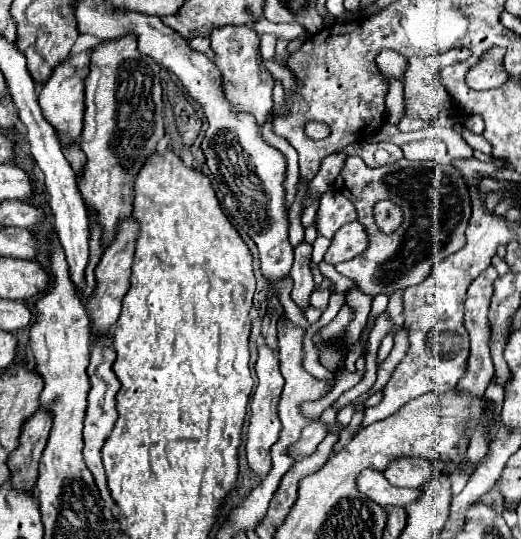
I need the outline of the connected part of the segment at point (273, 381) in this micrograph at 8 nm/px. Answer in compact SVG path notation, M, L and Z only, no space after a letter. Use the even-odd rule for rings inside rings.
M266 344L258 346L256 376L258 376L258 386L256 386L256 392L254 392L252 402L250 402L252 414L250 414L246 452L248 452L248 464L256 472L256 476L266 476L272 470L272 462L270 462L268 452L270 452L272 444L278 442L280 430L282 430L282 422L278 418L278 402L280 402L282 388L284 388L284 378L282 378L280 368L278 368L278 358L276 358L276 354Z

